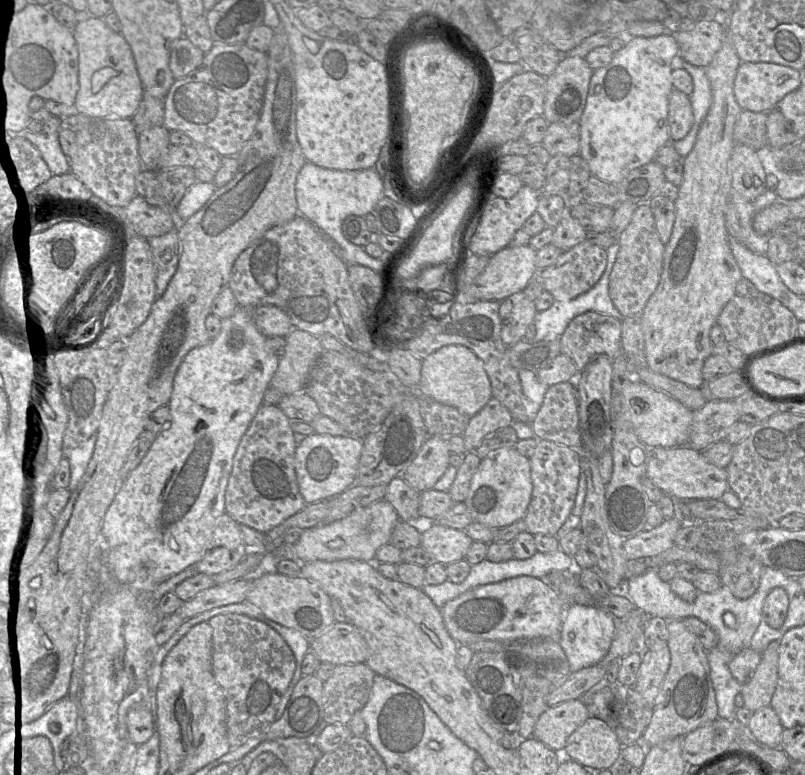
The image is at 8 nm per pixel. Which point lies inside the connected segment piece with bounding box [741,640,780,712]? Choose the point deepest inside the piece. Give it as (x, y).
(757, 691)

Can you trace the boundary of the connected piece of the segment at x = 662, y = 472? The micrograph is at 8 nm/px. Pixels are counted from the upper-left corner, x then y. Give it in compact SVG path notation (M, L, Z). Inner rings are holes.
M689 446L650 448L647 452L646 477L665 494L680 500L720 499L730 489L726 469L711 464L702 452Z

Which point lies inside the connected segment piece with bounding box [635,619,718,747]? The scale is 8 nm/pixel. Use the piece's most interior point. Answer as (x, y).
(686, 700)

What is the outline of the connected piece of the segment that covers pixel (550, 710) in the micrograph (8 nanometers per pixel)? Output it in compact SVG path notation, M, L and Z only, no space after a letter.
M582 699L548 707L538 718L533 737L553 750L563 749L569 736L590 717Z

